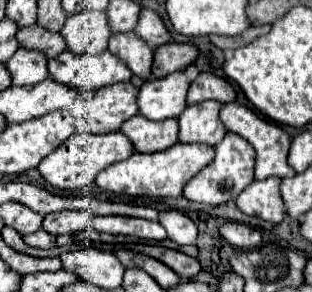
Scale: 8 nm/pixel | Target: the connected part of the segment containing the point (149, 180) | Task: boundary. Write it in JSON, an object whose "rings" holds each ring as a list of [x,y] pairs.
{"rings":[[[176,143],[170,149],[158,153],[134,153],[132,157],[114,163],[98,173],[96,185],[102,191],[130,195],[130,197],[180,197],[182,187],[210,161],[214,159],[214,149],[210,145],[182,145]]]}

